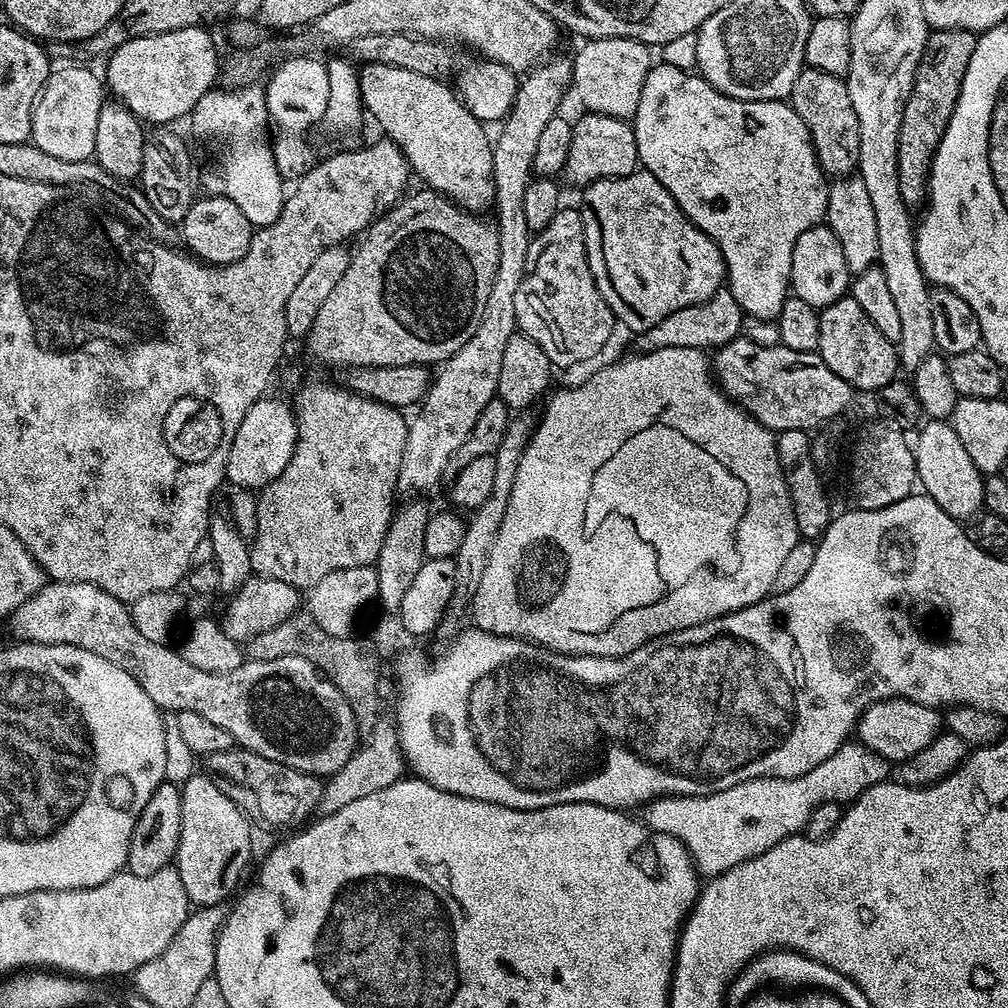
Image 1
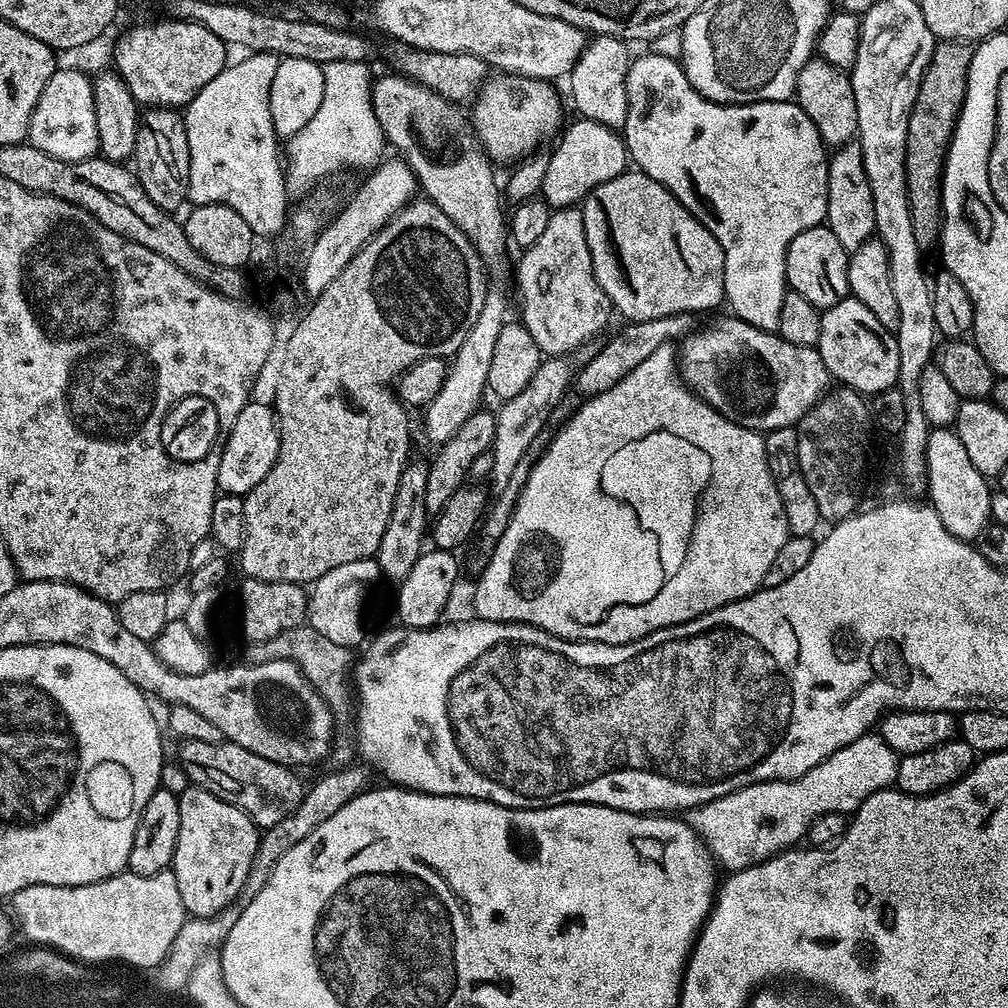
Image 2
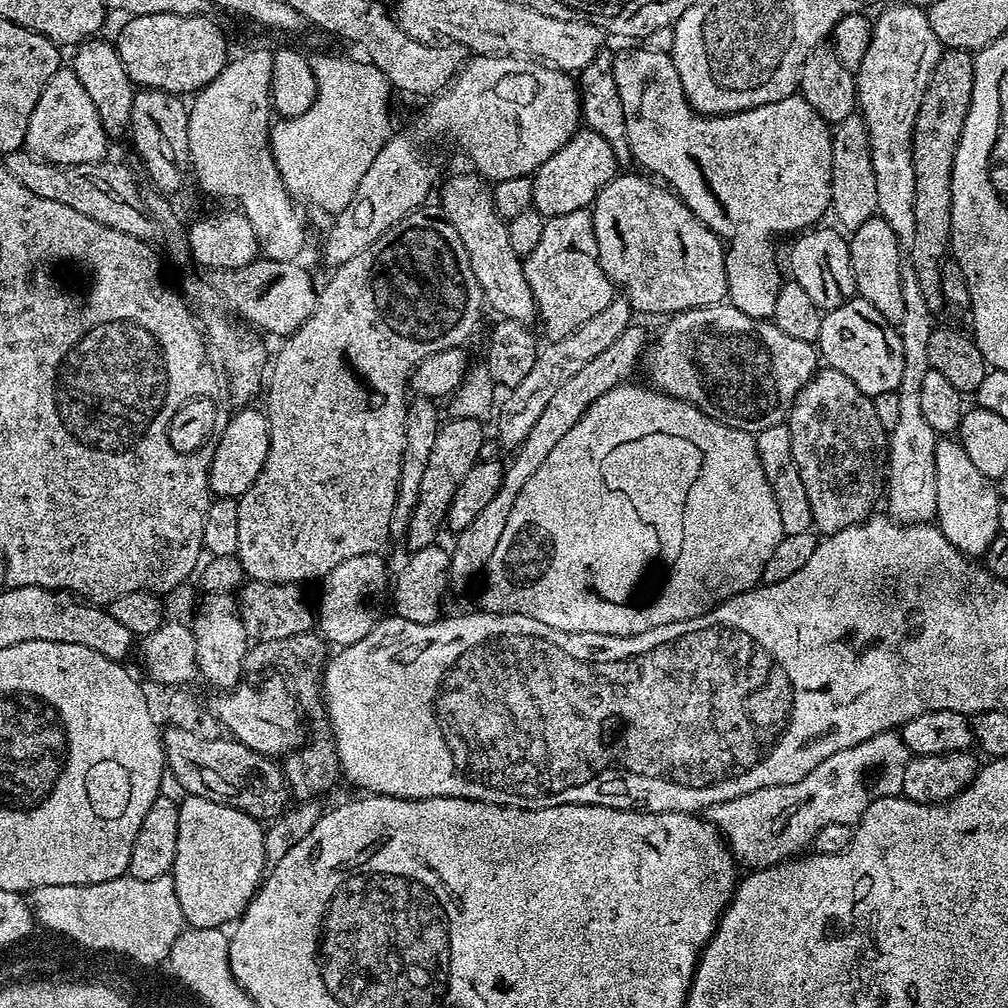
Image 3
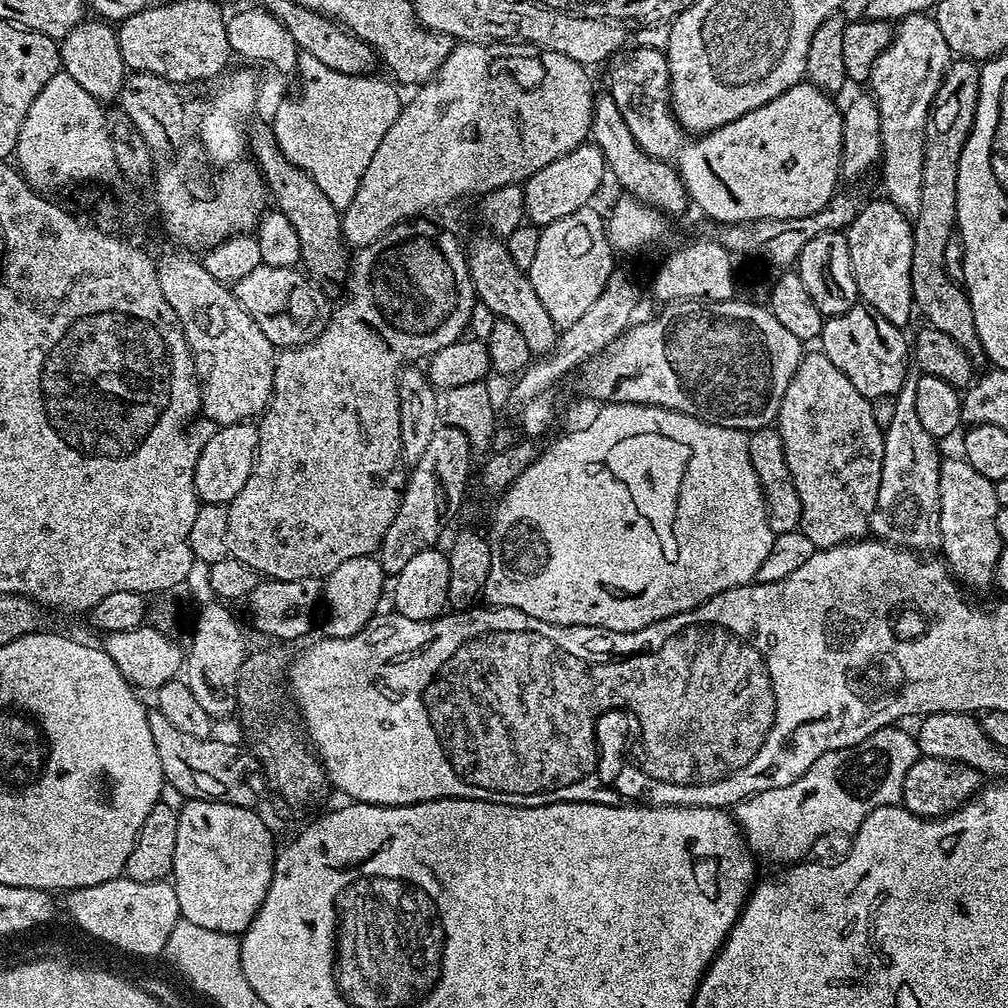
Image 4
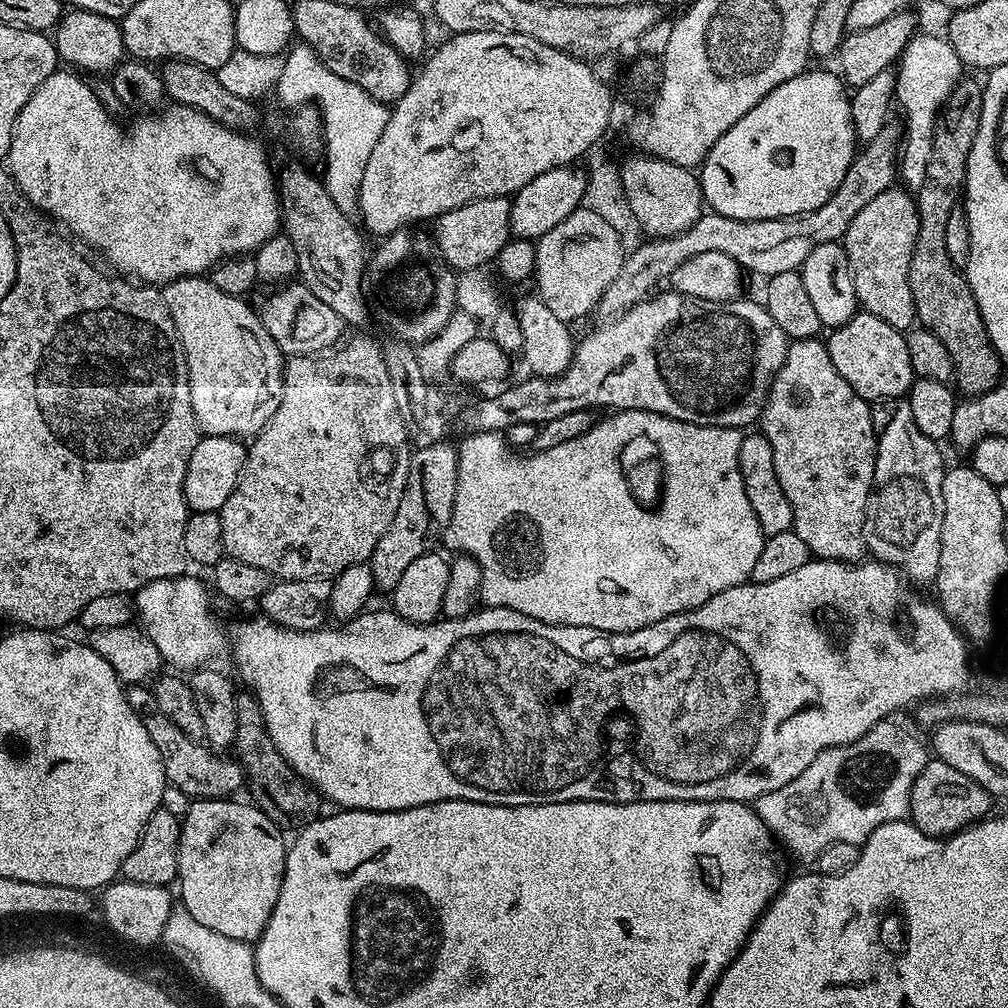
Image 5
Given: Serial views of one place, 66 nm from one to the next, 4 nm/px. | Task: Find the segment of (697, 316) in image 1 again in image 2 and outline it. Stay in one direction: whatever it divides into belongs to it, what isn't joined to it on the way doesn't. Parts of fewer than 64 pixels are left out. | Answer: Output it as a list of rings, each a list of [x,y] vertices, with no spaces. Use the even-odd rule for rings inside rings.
[[[683,312],[682,314],[670,314],[666,318],[654,318],[650,322],[625,323],[623,325],[625,328],[617,336],[612,336],[604,345],[602,343],[599,345],[595,356],[583,361],[584,369],[581,372],[579,369],[574,376],[574,392],[577,392],[580,398],[605,392],[610,386],[626,378],[626,374],[630,374],[630,370],[634,370],[638,362],[646,362],[646,358],[650,358],[650,354],[654,354],[658,346],[683,341],[684,337],[697,327],[696,320],[697,317],[693,313]]]

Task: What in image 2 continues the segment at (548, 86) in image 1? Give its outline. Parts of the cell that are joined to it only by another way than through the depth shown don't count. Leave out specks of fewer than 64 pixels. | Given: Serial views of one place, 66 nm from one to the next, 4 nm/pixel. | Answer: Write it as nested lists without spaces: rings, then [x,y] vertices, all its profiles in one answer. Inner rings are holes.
[[[496,286],[489,287],[486,298],[482,302],[482,311],[478,314],[478,322],[470,326],[470,334],[466,334],[466,342],[458,346],[451,357],[448,373],[442,382],[442,390],[434,394],[434,398],[423,409],[424,436],[432,446],[444,444],[481,407],[480,399],[488,392],[490,378],[490,362],[494,359],[494,346],[498,343],[498,334],[502,334],[504,324],[509,323],[508,296]]]

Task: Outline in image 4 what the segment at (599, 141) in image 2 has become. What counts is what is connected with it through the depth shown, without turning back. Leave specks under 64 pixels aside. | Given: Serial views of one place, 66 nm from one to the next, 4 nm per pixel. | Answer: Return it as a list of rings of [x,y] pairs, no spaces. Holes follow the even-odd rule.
[[[591,142],[578,145],[570,154],[562,154],[550,166],[542,166],[538,174],[525,180],[524,214],[531,223],[537,226],[553,224],[558,218],[566,218],[566,214],[574,214],[574,210],[589,207],[593,203],[592,195],[600,188],[600,183],[606,180],[606,165],[602,150]]]

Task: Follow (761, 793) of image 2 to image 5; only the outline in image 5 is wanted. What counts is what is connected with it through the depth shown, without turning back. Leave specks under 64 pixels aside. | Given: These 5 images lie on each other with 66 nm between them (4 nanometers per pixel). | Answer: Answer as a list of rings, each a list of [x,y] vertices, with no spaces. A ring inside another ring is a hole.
[[[891,719],[882,720],[857,740],[828,748],[828,760],[820,760],[820,768],[812,768],[812,784],[796,784],[791,780],[786,782],[786,786],[770,790],[770,794],[762,794],[755,800],[758,818],[762,818],[785,853],[788,851],[800,860],[812,862],[834,842],[850,842],[859,846],[878,826],[908,816],[914,778],[918,778],[928,765],[930,752],[925,741],[923,744],[914,733],[892,723]]]

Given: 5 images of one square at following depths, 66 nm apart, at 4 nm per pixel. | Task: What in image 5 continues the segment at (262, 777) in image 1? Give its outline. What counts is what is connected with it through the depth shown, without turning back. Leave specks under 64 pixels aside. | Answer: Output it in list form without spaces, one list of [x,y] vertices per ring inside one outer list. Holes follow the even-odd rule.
[[[133,684],[127,689],[128,701],[133,710],[140,715],[142,726],[146,726],[146,734],[150,734],[150,742],[160,755],[160,761],[164,767],[164,778],[169,785],[172,784],[180,792],[185,792],[188,798],[232,798],[237,795],[239,788],[246,784],[244,768],[239,759],[232,760],[228,754],[217,755],[207,743],[190,738],[162,714],[156,701],[155,691],[151,687],[142,684]]]

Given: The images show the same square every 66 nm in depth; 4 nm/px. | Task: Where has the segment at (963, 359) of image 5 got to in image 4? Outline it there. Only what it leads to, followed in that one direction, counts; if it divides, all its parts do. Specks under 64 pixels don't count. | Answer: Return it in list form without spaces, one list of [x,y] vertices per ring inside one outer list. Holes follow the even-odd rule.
[[[956,58],[949,63],[944,72],[942,82],[934,94],[934,102],[928,111],[924,127],[924,161],[922,162],[922,206],[912,220],[912,237],[914,238],[914,254],[910,262],[910,282],[912,298],[917,313],[925,316],[927,327],[942,330],[949,338],[954,338],[962,350],[970,354],[981,351],[978,330],[974,326],[974,310],[968,301],[968,293],[957,281],[946,274],[946,242],[956,232],[956,215],[958,214],[958,162],[962,150],[972,133],[974,118],[978,110],[978,94],[980,93],[981,65],[975,60]]]

